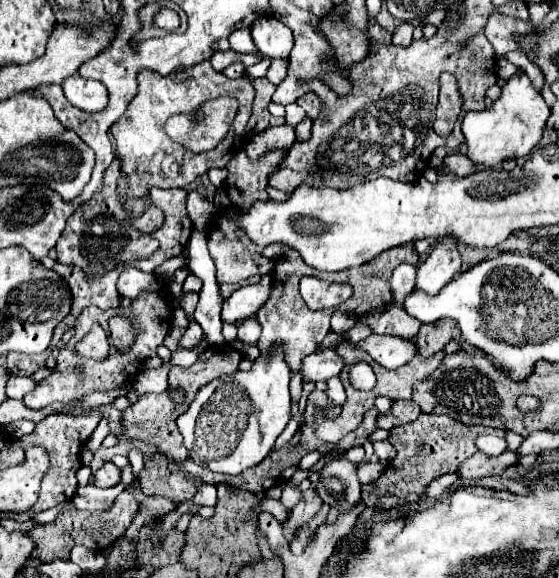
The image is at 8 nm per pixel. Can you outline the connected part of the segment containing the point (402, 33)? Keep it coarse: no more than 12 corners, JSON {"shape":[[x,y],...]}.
{"shape":[[403,23],[393,33],[393,45],[409,47],[413,25]]}

